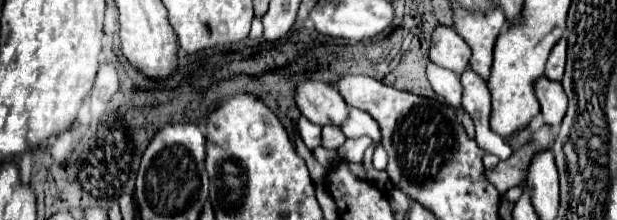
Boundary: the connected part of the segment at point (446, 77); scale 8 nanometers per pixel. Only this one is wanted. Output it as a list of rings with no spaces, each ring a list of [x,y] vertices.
[[[429,63],[427,65],[427,77],[429,77],[429,83],[431,83],[433,91],[439,97],[443,97],[443,101],[449,107],[461,109],[461,81],[453,71]]]

